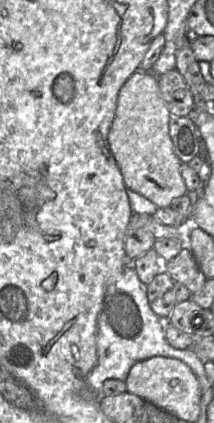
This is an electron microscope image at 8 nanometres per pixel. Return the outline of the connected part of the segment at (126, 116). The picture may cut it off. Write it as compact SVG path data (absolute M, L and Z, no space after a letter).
M136 70L119 91L115 117L108 133L109 148L121 171L126 188L146 197L160 208L169 207L175 198L188 192L180 173L182 161L174 153L169 135L170 116L154 73Z

